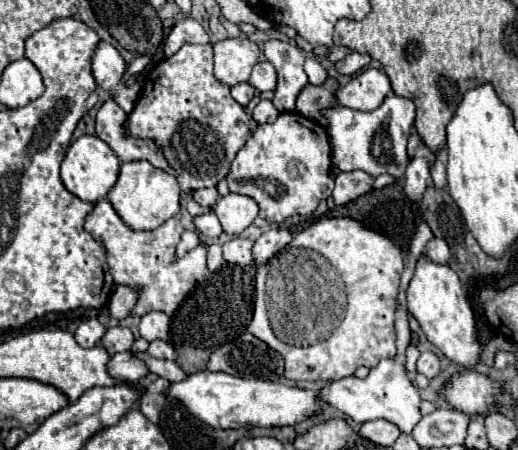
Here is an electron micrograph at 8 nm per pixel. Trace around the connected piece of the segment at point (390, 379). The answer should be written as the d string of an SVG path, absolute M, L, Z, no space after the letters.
M423 222L409 246L409 250L405 252L405 270L401 274L401 286L399 286L399 296L397 296L397 314L395 314L395 330L397 330L397 356L393 360L381 360L375 368L371 368L369 376L359 380L355 376L349 378L341 378L337 382L329 382L325 388L321 388L321 398L335 406L337 410L341 410L345 416L353 418L355 422L369 422L369 420L389 420L393 422L403 434L411 434L415 424L421 420L421 412L419 412L419 392L413 386L413 382L407 378L407 372L403 368L405 362L405 348L409 346L409 322L407 322L407 286L415 274L415 264L419 260L419 256L423 254L423 248L427 244L427 240L434 237L427 224Z

